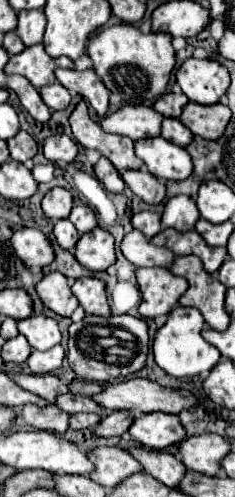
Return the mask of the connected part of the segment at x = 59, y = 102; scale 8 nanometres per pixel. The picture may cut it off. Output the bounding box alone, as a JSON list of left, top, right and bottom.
[40,81,70,111]

